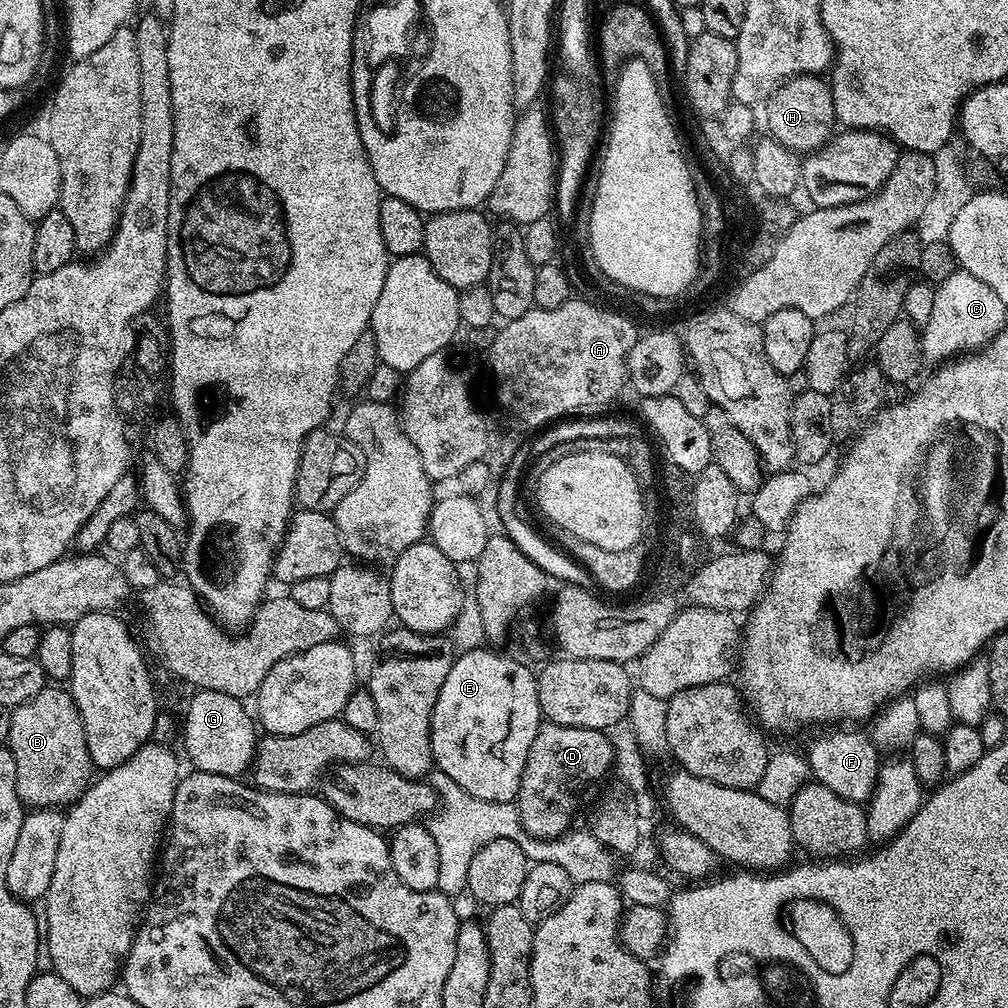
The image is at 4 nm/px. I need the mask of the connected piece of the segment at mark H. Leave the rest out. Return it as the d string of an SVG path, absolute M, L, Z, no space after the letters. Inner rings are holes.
M823 75L791 76L768 97L766 107L768 107L767 135L794 153L814 152L827 144L834 135L832 124L836 120L836 115L832 90L829 81Z

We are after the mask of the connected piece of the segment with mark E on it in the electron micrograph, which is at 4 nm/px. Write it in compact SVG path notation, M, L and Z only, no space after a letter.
M469 647L468 651L461 652L453 659L450 666L450 674L446 674L446 682L442 682L442 690L438 694L438 702L434 706L432 715L432 759L435 767L439 771L450 774L466 794L474 794L474 798L482 798L486 802L506 802L507 804L515 801L518 794L518 786L522 782L522 770L526 766L526 758L530 746L534 746L534 738L538 734L542 717L538 706L538 690L536 689L535 671L531 672L520 660L515 660L512 656L503 656L500 652L491 652L488 648Z

